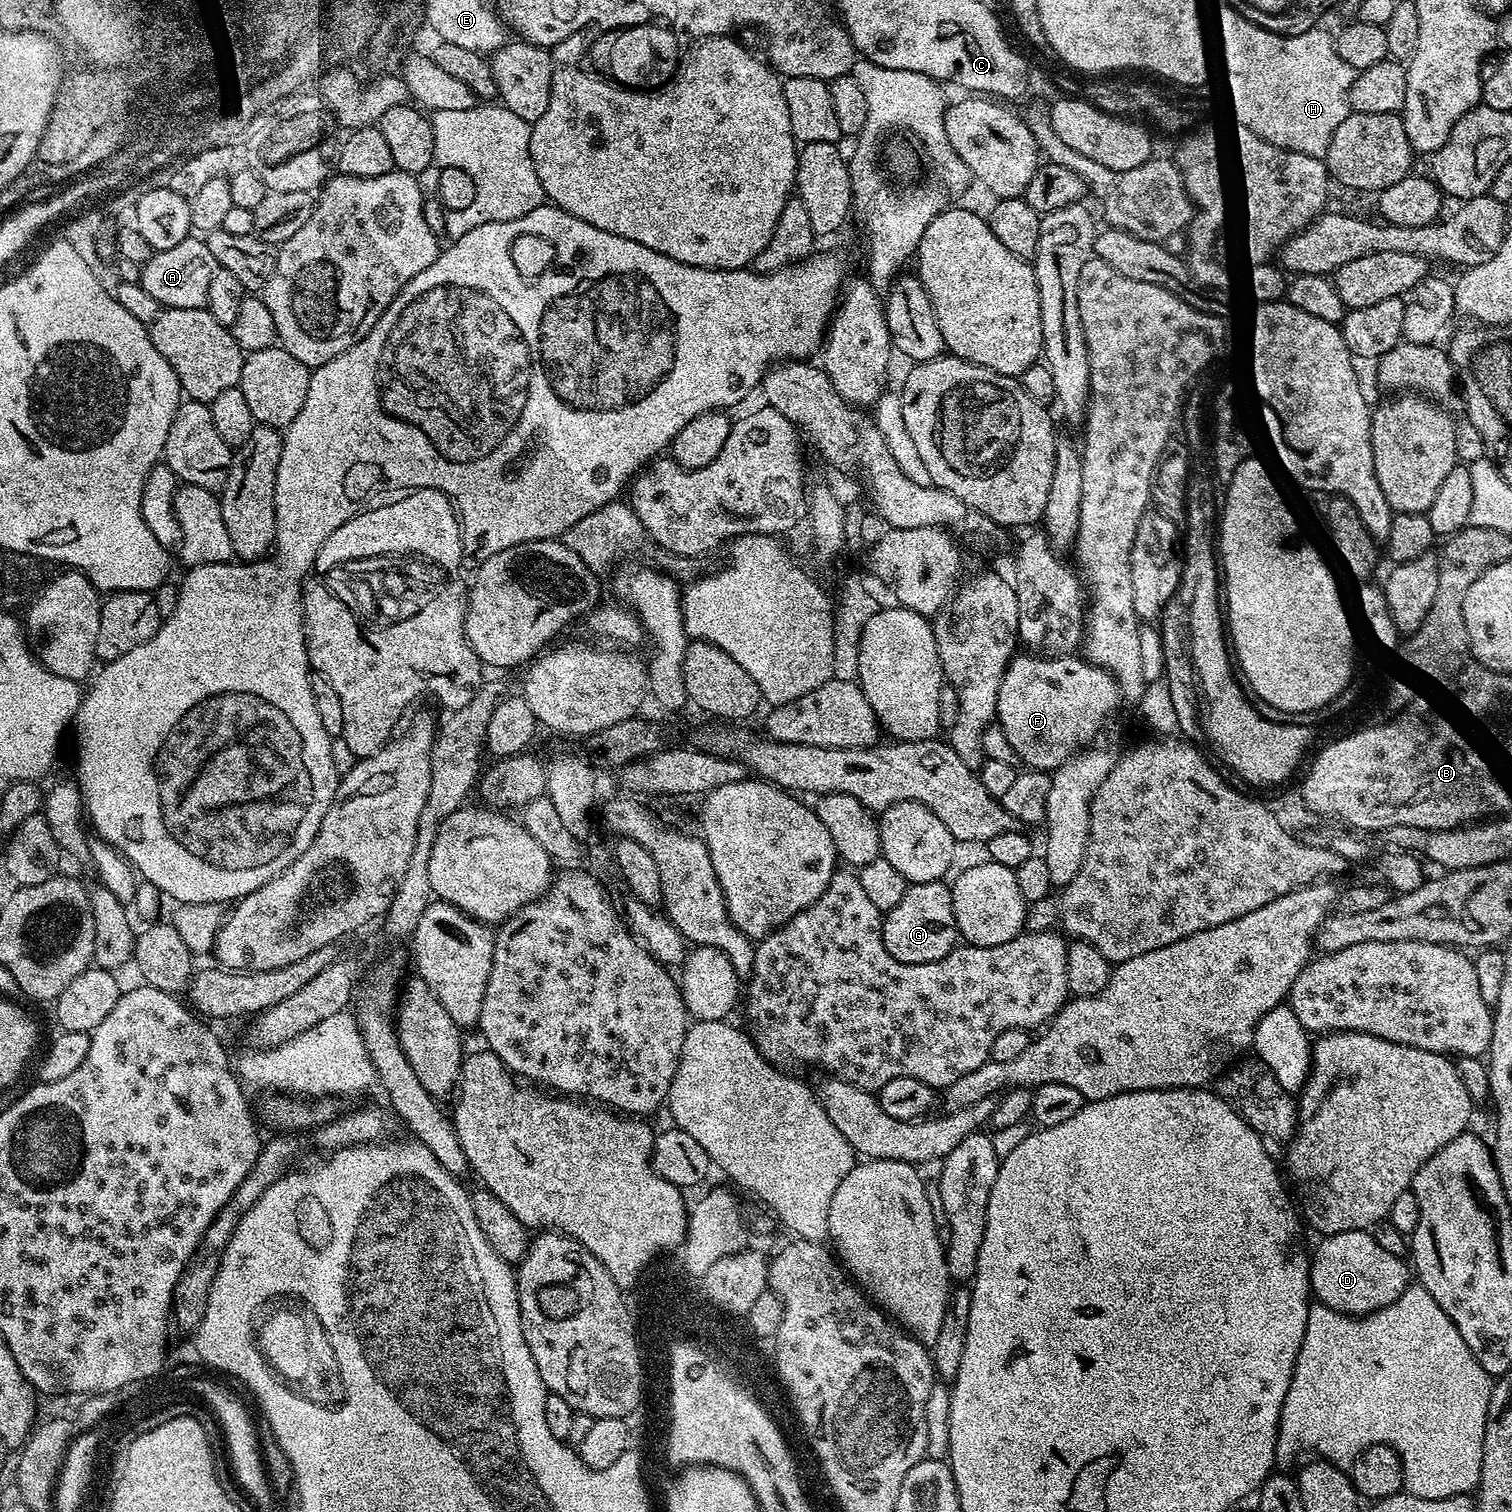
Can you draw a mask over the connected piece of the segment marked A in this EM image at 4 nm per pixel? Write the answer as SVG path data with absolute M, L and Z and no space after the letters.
M190 234L178 246L170 246L170 250L153 251L151 258L140 269L140 285L164 308L203 308L208 303L210 281L216 273L216 259L210 254L207 239Z

